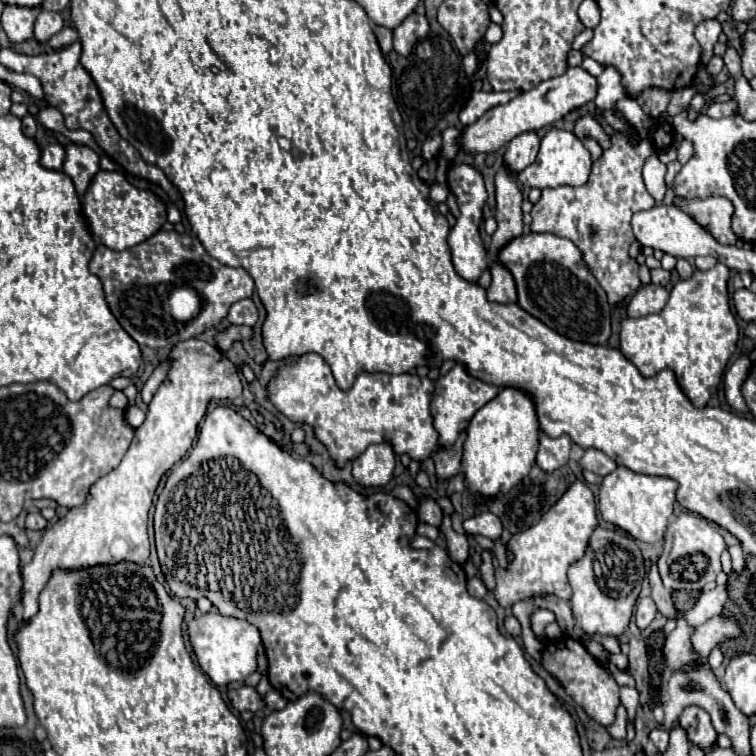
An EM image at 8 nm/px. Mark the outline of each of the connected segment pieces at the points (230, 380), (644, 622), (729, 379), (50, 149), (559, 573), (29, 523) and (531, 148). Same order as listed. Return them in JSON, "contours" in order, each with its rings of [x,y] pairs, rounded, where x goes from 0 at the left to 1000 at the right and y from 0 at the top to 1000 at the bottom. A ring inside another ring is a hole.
{"contours":[[[[249,448],[233,454],[222,470],[222,478],[222,496],[196,536],[193,557],[177,570],[177,581],[161,612],[119,644],[108,668],[93,673],[82,687],[58,702],[42,745],[29,753],[29,800],[34,824],[50,811],[50,787],[74,753],[108,755],[159,742],[190,747],[196,739],[193,689],[206,644],[214,628],[249,599],[262,573],[262,562],[275,541],[249,538],[249,507],[259,512],[259,520],[267,522],[267,528],[312,528],[320,522],[320,504],[312,496],[312,483],[272,451]]],[[[852,790],[841,798],[841,827],[847,832],[854,832],[862,821],[865,821],[865,813],[868,813],[868,798],[862,790]]],[[[981,470],[966,483],[966,488],[960,491],[960,499],[958,499],[958,517],[960,517],[963,536],[976,546],[989,546],[989,536],[979,520],[979,512],[987,501],[989,488],[992,488],[992,475],[987,470]]],[[[63,192],[53,202],[53,218],[61,224],[82,224],[82,210],[85,210],[85,194],[79,192]]],[[[749,649],[746,657],[717,681],[712,694],[677,708],[675,726],[680,729],[680,742],[672,753],[656,755],[653,790],[661,803],[672,806],[688,792],[701,792],[706,787],[730,784],[741,792],[754,792],[757,779],[751,771],[751,750],[772,737],[783,702],[791,697],[788,665],[783,649]]],[[[42,676],[42,679],[37,679],[37,684],[34,684],[34,700],[61,700],[61,687],[50,679],[50,676]]],[[[698,173],[698,176],[690,176],[690,179],[680,181],[672,189],[669,202],[667,202],[669,224],[677,231],[685,231],[690,224],[704,218],[709,205],[712,205],[712,189],[714,189],[714,181],[706,173]]]]}

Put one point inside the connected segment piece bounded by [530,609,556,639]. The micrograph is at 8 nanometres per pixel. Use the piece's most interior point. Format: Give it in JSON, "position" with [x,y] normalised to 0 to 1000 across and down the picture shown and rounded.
{"position":[714,817]}

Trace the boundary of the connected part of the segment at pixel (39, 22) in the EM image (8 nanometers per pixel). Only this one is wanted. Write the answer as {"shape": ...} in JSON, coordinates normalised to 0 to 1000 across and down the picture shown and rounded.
{"shape":[[[53,15],[53,20],[48,22],[48,33],[45,33],[45,52],[56,57],[63,49],[69,49],[71,44],[77,44],[82,36],[85,36],[85,25],[79,17]]]}

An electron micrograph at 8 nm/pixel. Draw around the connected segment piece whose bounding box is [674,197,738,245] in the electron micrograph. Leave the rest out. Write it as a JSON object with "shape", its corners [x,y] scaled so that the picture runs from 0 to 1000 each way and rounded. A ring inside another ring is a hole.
{"shape":[[[937,261],[937,263],[902,263],[892,269],[907,284],[913,284],[929,303],[934,303],[950,321],[971,324],[976,313],[968,308],[966,295],[971,284],[971,271],[960,261]]]}

